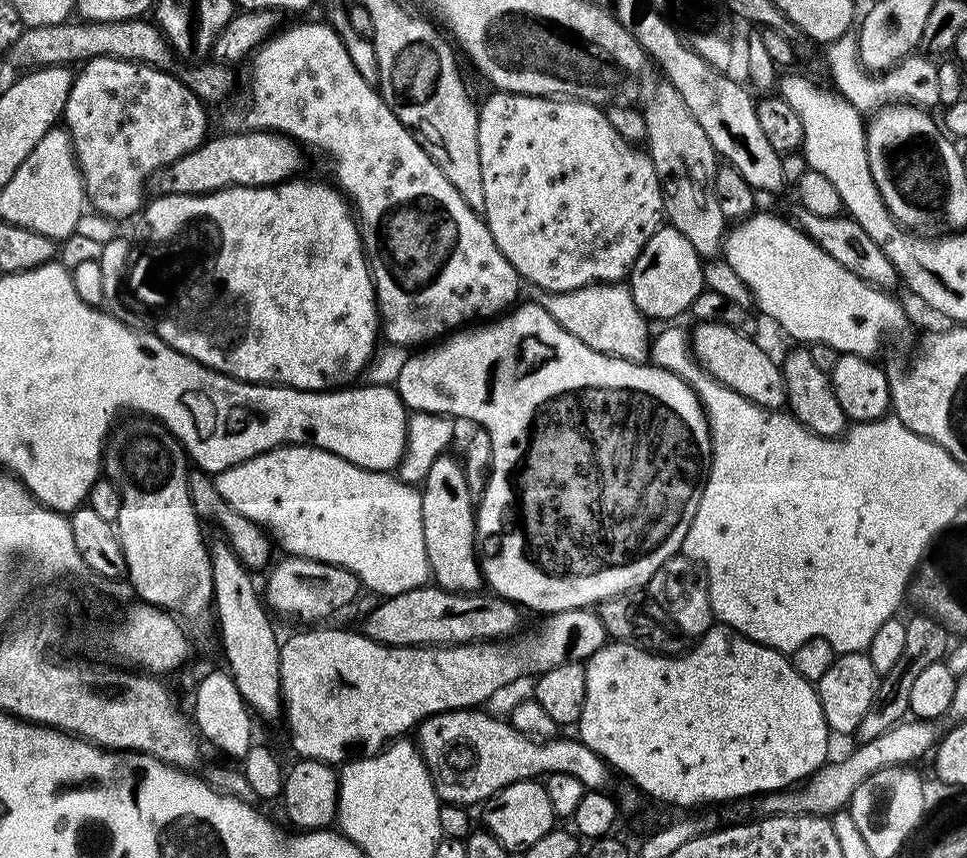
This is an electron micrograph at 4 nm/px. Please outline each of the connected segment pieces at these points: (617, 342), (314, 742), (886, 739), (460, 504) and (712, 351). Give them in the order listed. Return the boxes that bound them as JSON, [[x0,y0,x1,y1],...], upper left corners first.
[[540,283,651,363],[280,608,609,766],[764,718,938,816],[420,455,482,594],[690,322,788,410]]

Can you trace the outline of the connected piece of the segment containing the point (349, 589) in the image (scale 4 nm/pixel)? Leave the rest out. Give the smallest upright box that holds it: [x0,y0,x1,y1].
[262,555,362,622]

